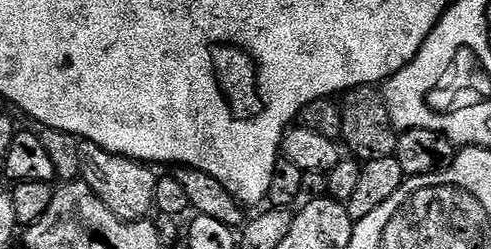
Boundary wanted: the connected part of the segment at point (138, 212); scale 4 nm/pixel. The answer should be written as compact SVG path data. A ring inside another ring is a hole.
M86 140L79 143L79 178L89 184L99 199L109 208L109 212L116 214L126 222L137 222L148 217L155 205L155 184L157 174L145 162L138 162L136 158L126 158L120 154L109 152L97 144Z

